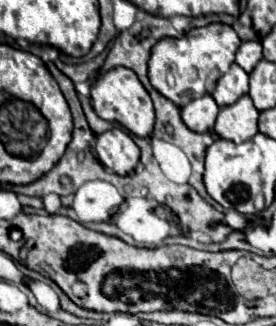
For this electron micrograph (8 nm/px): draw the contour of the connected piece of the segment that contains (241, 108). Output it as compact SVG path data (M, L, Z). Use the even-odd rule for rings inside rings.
M242 96L236 104L224 106L216 118L214 132L236 144L258 134L258 110L254 108L250 96Z

